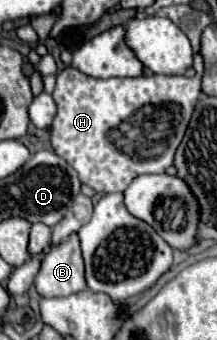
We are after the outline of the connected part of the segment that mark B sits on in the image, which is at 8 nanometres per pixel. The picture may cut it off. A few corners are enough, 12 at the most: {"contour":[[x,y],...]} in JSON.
{"contour":[[76,233],[46,249],[34,287],[42,297],[86,289]]}

